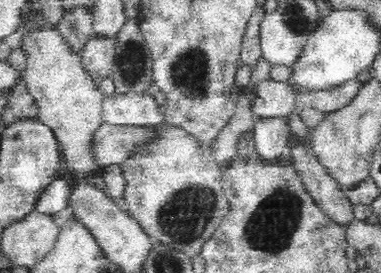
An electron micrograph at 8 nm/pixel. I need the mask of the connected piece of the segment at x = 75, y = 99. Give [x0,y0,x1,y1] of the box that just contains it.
[21,22,104,177]

